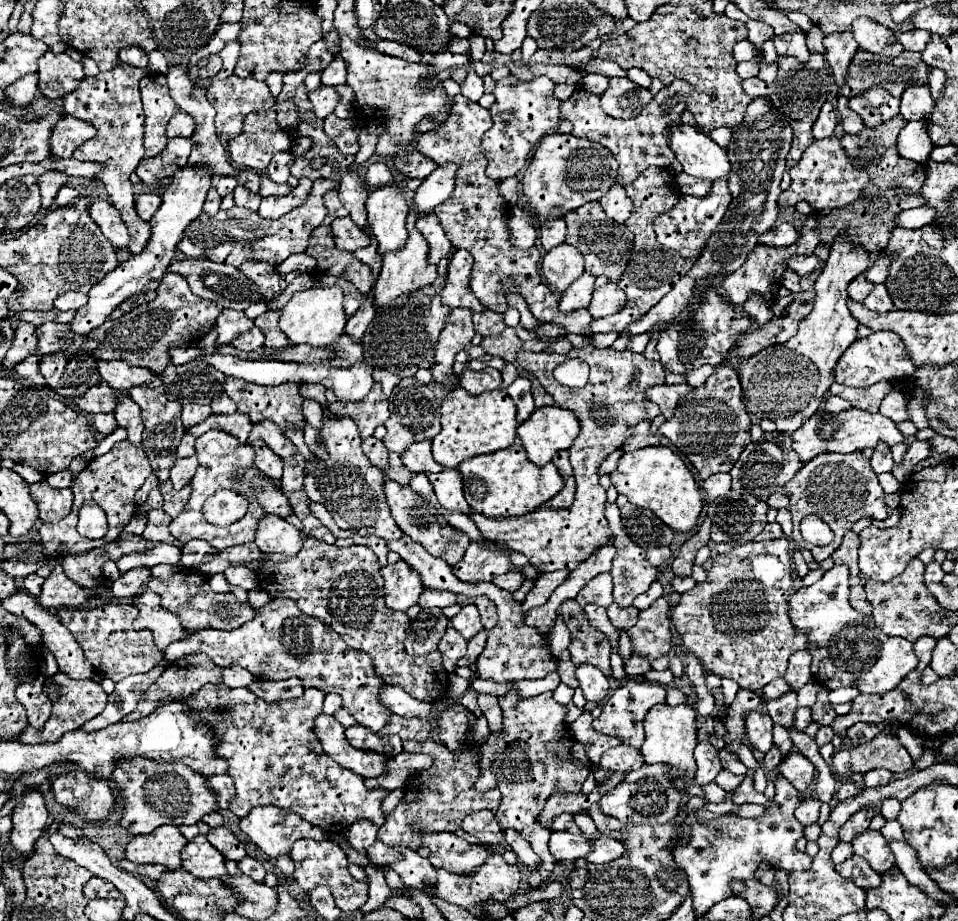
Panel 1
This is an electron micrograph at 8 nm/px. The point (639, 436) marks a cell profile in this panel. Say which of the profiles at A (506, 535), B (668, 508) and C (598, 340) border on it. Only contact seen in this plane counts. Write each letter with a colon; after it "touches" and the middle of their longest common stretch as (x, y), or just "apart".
A: touches (633, 429)
B: touches (641, 447)
C: apart

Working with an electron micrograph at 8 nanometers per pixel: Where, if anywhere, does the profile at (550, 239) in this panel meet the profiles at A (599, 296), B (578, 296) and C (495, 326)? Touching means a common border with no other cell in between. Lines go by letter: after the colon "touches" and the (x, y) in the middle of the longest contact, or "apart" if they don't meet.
A: apart
B: apart
C: apart

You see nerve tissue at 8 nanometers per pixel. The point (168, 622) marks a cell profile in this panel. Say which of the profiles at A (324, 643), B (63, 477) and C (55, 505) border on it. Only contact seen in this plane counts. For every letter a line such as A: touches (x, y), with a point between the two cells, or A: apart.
A: touches (178, 640)
B: apart
C: apart

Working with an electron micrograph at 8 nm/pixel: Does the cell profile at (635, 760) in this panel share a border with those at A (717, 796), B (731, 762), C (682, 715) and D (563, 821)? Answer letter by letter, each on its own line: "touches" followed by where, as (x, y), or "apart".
A: apart
B: apart
C: touches (642, 756)
D: apart

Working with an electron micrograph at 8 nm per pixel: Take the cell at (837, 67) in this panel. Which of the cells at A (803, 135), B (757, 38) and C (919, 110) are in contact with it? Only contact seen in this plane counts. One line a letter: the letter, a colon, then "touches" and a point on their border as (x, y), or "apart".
A: touches (829, 69)
B: apart
C: apart

